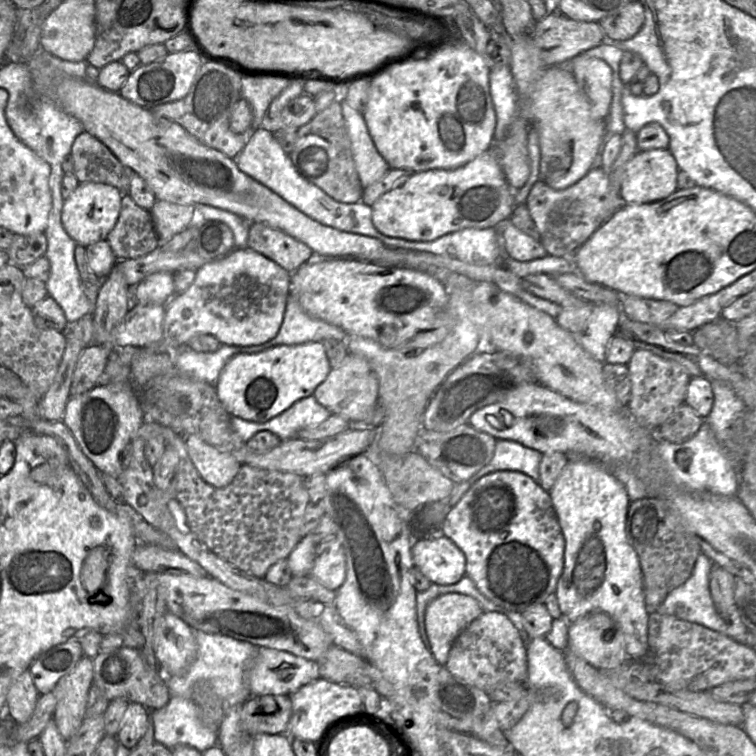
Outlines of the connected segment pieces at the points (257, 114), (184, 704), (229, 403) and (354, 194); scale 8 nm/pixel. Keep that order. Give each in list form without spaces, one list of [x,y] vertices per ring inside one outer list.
[[[248,75],[242,78],[241,99],[251,106],[252,130],[260,128],[273,99],[289,85],[286,78],[275,75]]]
[[[172,695],[168,703],[149,711],[154,741],[169,749],[187,745],[203,753],[218,742],[218,728],[202,722],[202,710],[190,698]]]
[[[321,342],[297,345],[279,345],[258,353],[240,353],[233,356],[222,369],[216,384],[218,398],[232,417],[257,423],[267,422],[296,402],[313,395],[316,388],[332,370]]]
[[[334,100],[325,109],[316,113],[307,124],[298,128],[289,157],[304,179],[337,202],[349,204],[361,200],[364,189],[355,168],[350,139],[338,101]]]

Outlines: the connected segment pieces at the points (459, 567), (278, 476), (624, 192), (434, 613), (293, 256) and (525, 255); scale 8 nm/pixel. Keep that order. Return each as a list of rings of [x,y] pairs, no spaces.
[[[444,534],[414,540],[411,553],[415,568],[433,584],[454,584],[466,575],[465,554]]]
[[[180,437],[173,448],[179,458],[175,498],[185,512],[190,529],[211,552],[240,570],[263,578],[267,570],[279,560],[287,558],[301,540],[300,531],[305,510],[311,503],[305,486],[306,479],[293,473],[242,465],[228,486],[216,488],[199,475],[188,455],[185,439]]]
[[[666,149],[637,151],[626,165],[620,196],[623,204],[662,200],[677,189],[677,162]]]
[[[446,593],[429,603],[425,628],[429,649],[439,664],[446,665],[459,633],[482,613],[476,599],[460,593]]]
[[[263,223],[250,224],[247,247],[290,273],[314,258],[313,251],[306,244]]]
[[[509,219],[503,220],[498,224],[502,224],[501,242],[506,257],[524,262],[548,256],[547,251],[539,240],[535,240],[517,229],[509,222]]]

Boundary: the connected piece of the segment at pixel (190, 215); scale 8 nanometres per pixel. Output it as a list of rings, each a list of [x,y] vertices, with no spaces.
[[[160,200],[156,201],[150,212],[161,243],[170,241],[197,220],[196,207],[192,205],[179,205]]]

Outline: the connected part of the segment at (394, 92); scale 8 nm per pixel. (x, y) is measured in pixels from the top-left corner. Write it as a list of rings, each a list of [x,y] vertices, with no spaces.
[[[466,43],[422,49],[420,56],[396,64],[370,80],[368,101],[362,113],[372,141],[390,168],[411,173],[454,169],[470,162],[494,143],[495,110],[489,88],[490,68]]]

